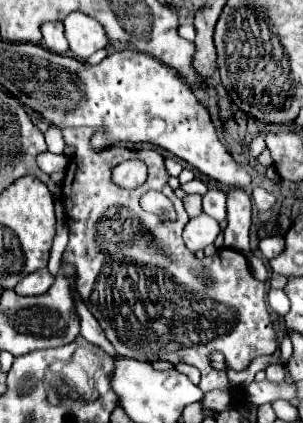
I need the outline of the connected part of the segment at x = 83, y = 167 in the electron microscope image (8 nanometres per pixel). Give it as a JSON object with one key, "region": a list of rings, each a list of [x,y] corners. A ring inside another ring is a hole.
{"region":[[[77,127],[77,129],[65,129],[63,137],[67,145],[73,145],[77,153],[73,155],[65,179],[63,179],[63,197],[65,197],[65,211],[69,217],[69,243],[63,253],[65,263],[69,261],[71,265],[77,267],[77,291],[85,299],[85,305],[89,311],[97,317],[99,325],[103,327],[107,339],[115,347],[119,355],[133,357],[137,361],[169,361],[169,363],[189,363],[201,371],[201,391],[207,393],[209,389],[225,389],[225,391],[235,391],[227,383],[225,371],[217,371],[211,367],[209,353],[211,351],[221,351],[225,357],[225,365],[229,369],[245,369],[249,363],[259,357],[259,355],[269,355],[275,353],[279,347],[277,331],[273,327],[273,319],[269,315],[267,307],[267,293],[269,287],[265,283],[257,281],[247,265],[247,257],[239,251],[233,249],[221,249],[219,253],[211,257],[199,259],[199,269],[197,269],[197,257],[191,253],[181,237],[183,227],[187,225],[189,217],[183,209],[181,199],[173,193],[173,189],[167,185],[169,173],[165,169],[163,157],[155,149],[141,149],[141,151],[129,151],[123,147],[111,147],[101,153],[91,151],[89,139],[102,128]],[[127,159],[141,159],[147,169],[147,181],[137,187],[137,189],[121,189],[119,185],[113,183],[111,179],[111,169],[119,165],[119,161]],[[149,189],[157,189],[165,193],[175,211],[177,211],[177,221],[163,223],[155,215],[145,213],[139,207],[139,199],[143,193]],[[193,297],[201,297],[201,309],[191,307]]]}

